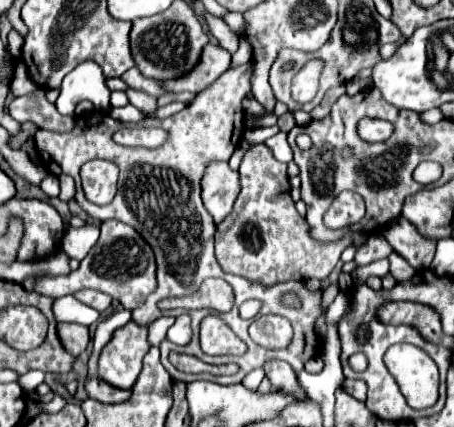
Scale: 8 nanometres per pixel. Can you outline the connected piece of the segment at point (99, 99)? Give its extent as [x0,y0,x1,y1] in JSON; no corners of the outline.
[55,62,109,112]

